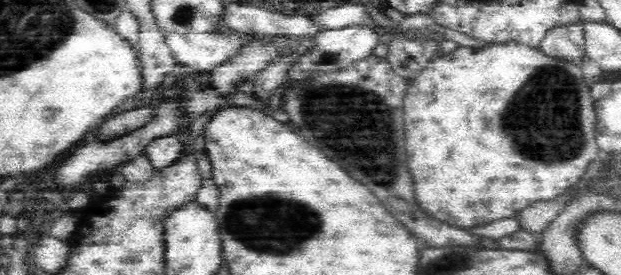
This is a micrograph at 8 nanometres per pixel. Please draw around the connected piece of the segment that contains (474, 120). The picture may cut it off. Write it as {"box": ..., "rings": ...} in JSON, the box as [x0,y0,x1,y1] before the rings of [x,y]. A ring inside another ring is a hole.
{"box":[402,41,600,230],"rings":[[[491,41],[490,46],[483,46],[482,48],[464,48],[463,46],[459,46],[457,49],[452,51],[450,54],[446,56],[435,57],[433,60],[424,67],[424,69],[419,73],[418,77],[415,77],[412,80],[407,88],[407,93],[405,95],[405,99],[403,100],[402,111],[404,112],[404,134],[405,134],[405,152],[407,152],[407,173],[411,176],[412,185],[415,185],[415,189],[412,189],[412,199],[415,200],[415,205],[419,208],[420,215],[425,216],[427,220],[437,220],[441,224],[447,224],[449,226],[453,226],[456,228],[461,228],[463,230],[471,229],[471,227],[485,225],[491,223],[492,221],[497,221],[497,219],[507,219],[507,217],[514,217],[521,211],[524,207],[535,203],[535,201],[543,200],[543,199],[551,199],[551,197],[555,197],[555,195],[559,195],[559,193],[563,192],[567,187],[578,183],[582,178],[585,177],[587,167],[589,167],[589,161],[593,161],[593,159],[600,156],[599,148],[597,148],[597,144],[595,144],[595,110],[593,110],[594,101],[591,99],[589,87],[585,87],[585,83],[583,83],[582,71],[579,66],[575,66],[569,62],[561,61],[559,59],[553,59],[551,57],[547,57],[547,55],[543,54],[543,52],[539,50],[533,50],[533,48],[528,48],[527,46],[523,46],[521,44],[515,43],[504,43],[504,44],[495,44]]]}

